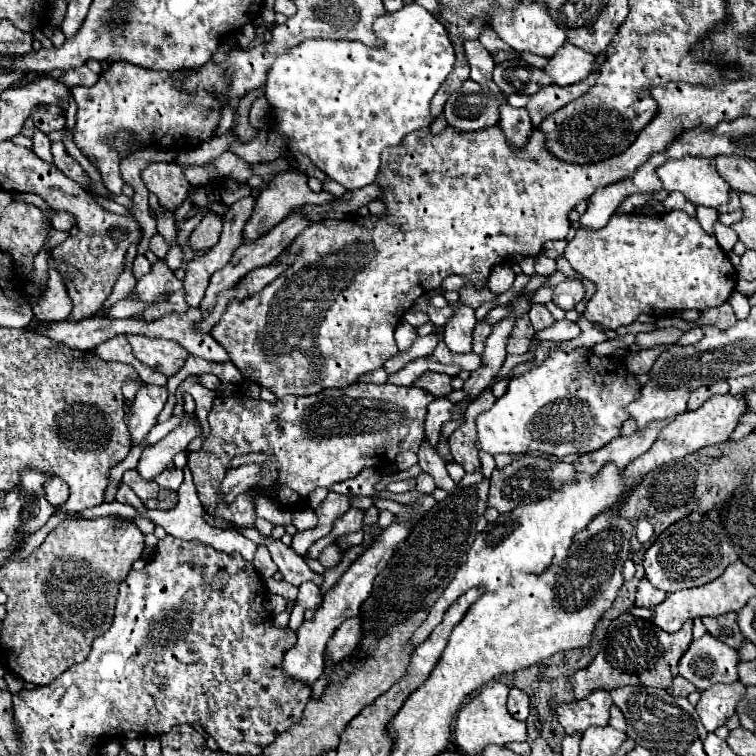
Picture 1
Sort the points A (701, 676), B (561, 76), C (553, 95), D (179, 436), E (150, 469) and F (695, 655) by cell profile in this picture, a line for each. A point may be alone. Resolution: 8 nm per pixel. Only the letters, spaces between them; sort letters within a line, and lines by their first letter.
A F
B
C
D E

